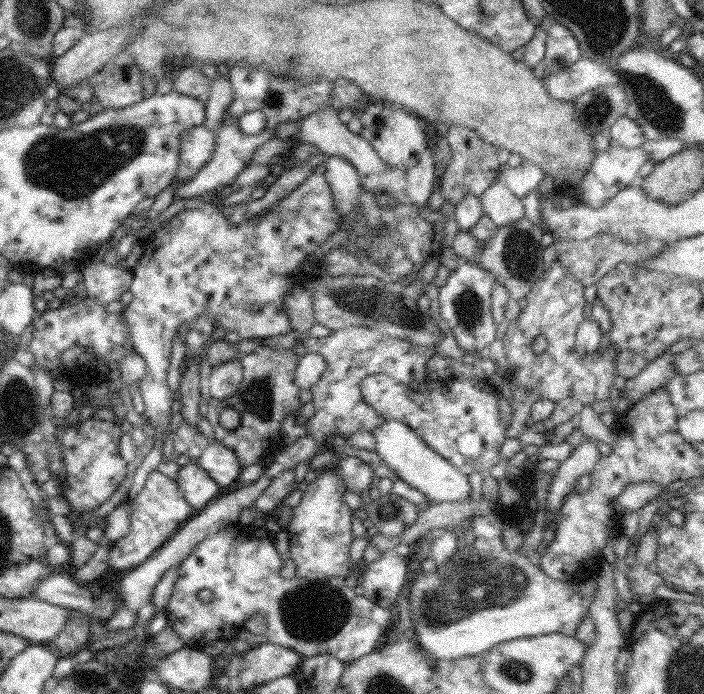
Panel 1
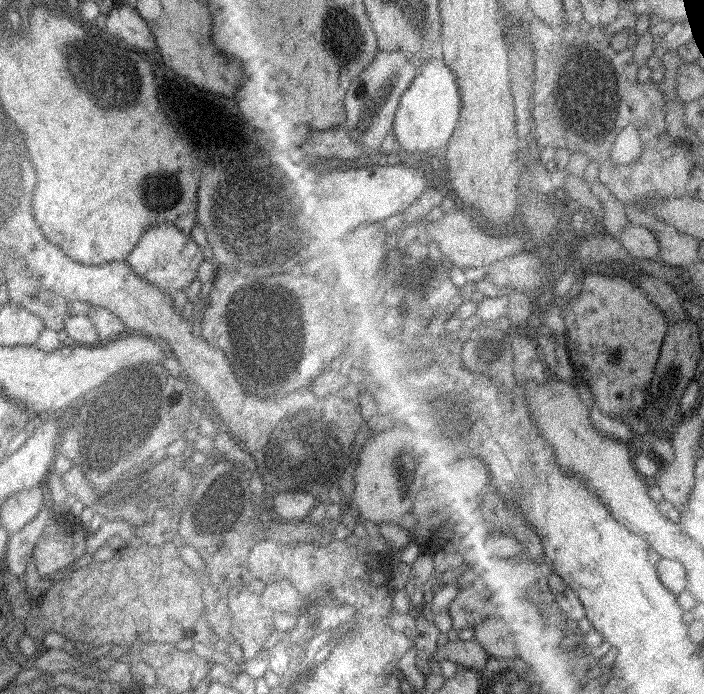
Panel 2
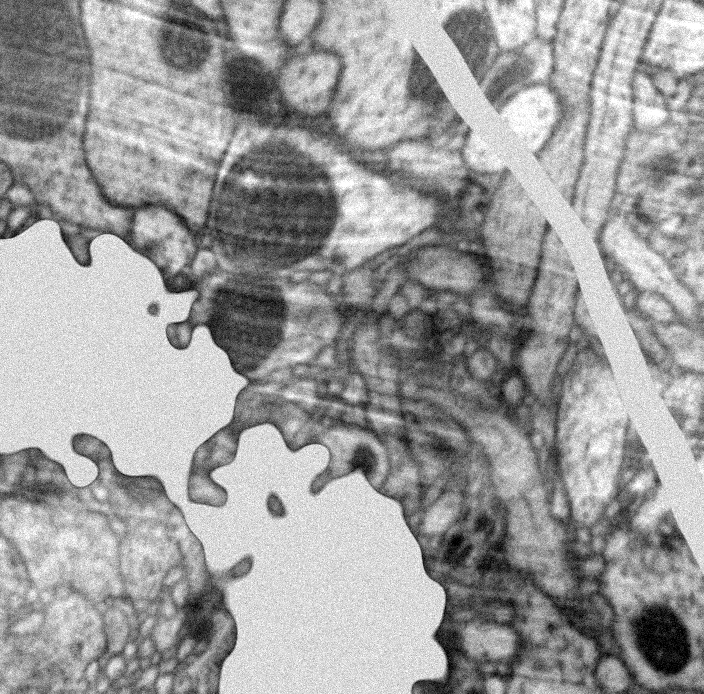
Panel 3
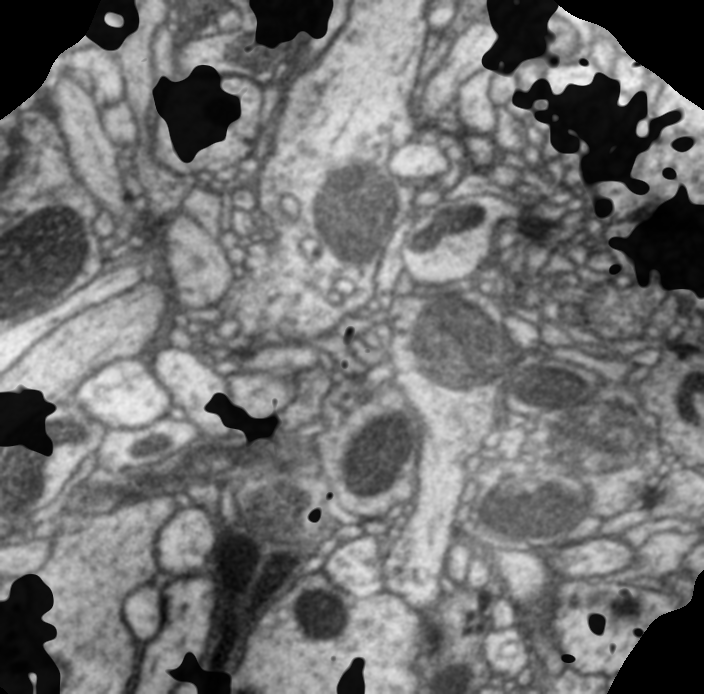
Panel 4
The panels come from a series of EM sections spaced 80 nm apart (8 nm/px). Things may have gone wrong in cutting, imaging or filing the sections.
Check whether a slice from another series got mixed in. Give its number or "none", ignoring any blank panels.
1

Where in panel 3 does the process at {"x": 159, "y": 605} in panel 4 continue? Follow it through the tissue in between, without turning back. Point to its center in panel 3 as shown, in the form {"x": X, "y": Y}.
{"x": 300, "y": 14}

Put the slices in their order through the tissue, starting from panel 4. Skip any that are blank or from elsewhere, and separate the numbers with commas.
4, 2, 3

